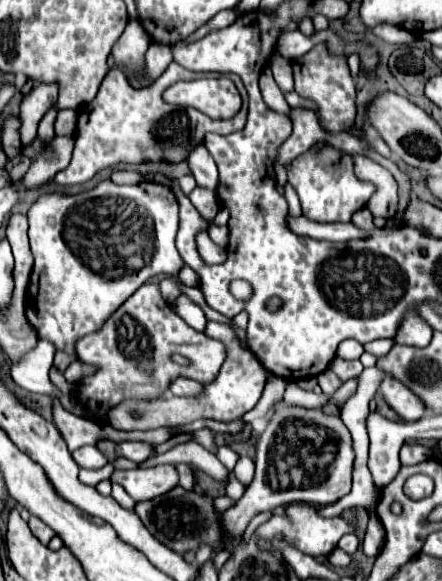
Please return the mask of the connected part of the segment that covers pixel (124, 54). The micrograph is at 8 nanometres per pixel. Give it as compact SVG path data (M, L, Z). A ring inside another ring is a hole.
M132 19L132 21L128 21L126 31L114 45L112 55L116 61L122 61L130 67L142 67L144 53L148 47L150 47L150 35L144 31L144 27L140 25L138 19Z

